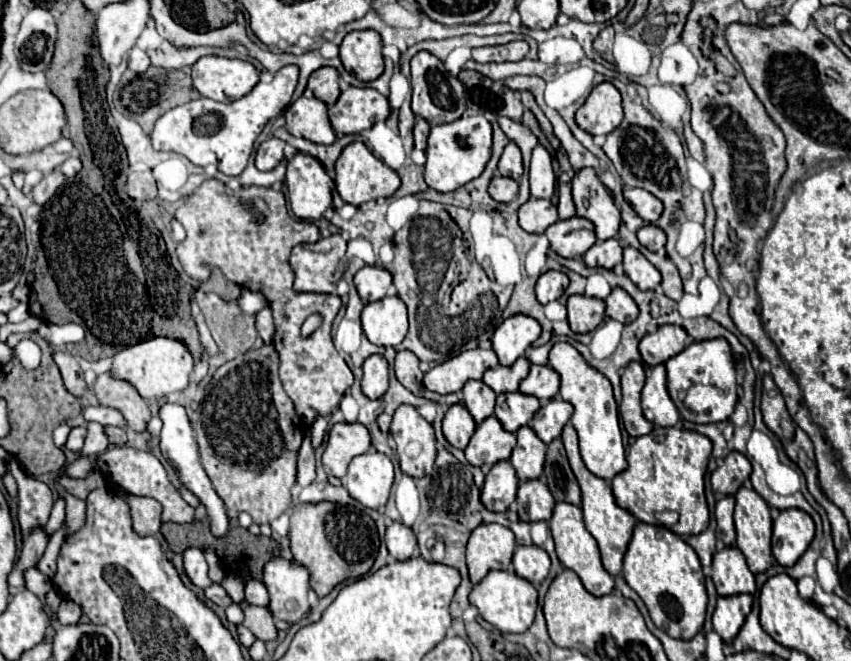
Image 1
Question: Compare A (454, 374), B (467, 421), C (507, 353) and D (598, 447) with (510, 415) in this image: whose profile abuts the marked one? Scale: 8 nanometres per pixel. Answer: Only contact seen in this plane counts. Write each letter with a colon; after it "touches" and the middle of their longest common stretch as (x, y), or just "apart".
A: apart
B: apart
C: apart
D: apart

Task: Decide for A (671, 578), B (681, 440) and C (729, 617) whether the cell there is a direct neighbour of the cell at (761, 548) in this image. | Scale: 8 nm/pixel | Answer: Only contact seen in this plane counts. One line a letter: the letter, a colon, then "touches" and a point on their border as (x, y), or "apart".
A: apart
B: apart
C: apart

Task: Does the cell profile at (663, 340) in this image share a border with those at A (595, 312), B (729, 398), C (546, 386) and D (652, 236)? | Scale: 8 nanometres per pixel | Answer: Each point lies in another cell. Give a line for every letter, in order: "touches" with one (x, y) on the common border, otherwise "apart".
A: apart
B: touches (679, 352)
C: apart
D: apart

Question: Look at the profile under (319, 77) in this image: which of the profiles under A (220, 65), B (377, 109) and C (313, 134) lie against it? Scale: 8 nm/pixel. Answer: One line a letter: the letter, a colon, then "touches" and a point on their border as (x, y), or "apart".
A: apart
B: touches (336, 100)
C: touches (319, 99)

